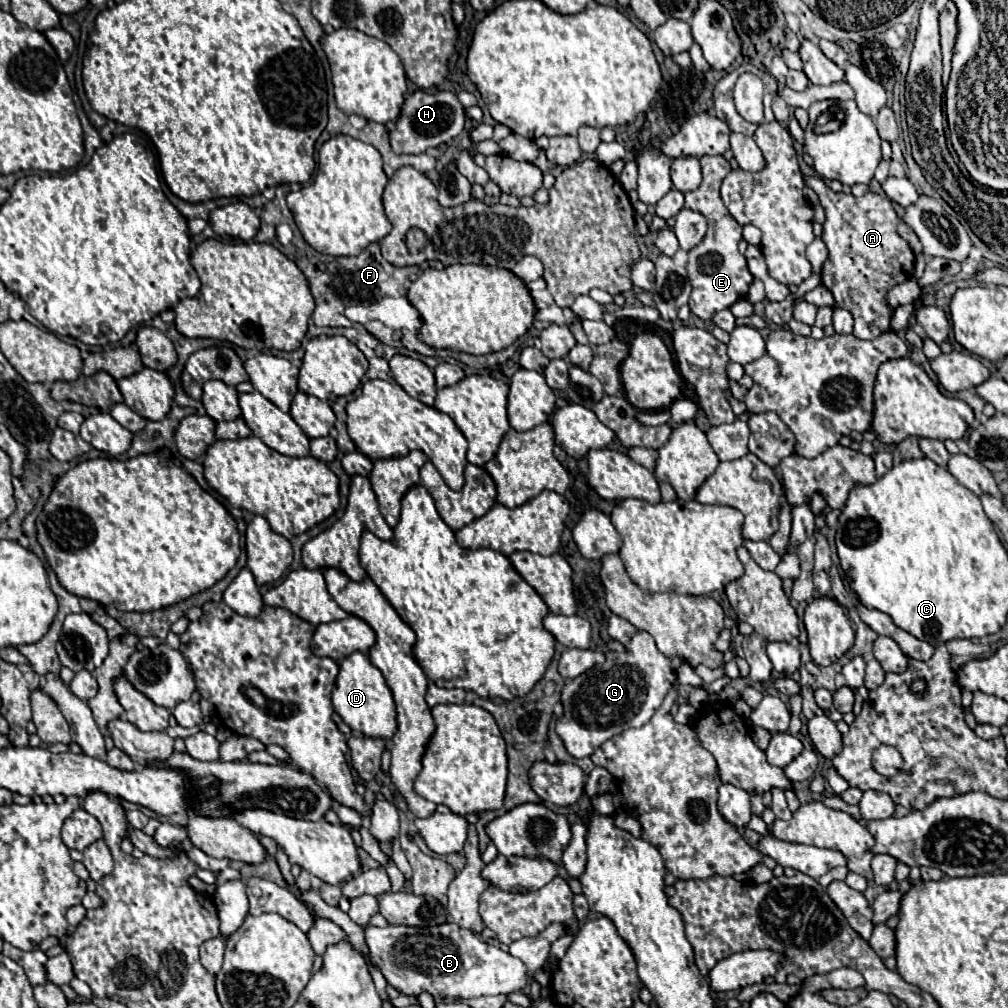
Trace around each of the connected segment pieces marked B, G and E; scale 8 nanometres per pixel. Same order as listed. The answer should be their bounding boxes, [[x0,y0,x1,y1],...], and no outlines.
[[365,922,529,1002],[555,630,671,756],[685,156,753,322]]

